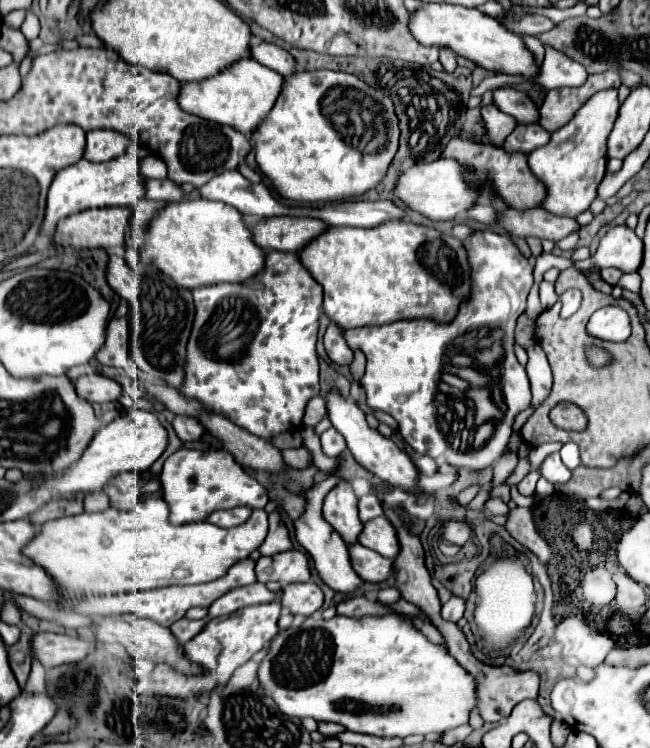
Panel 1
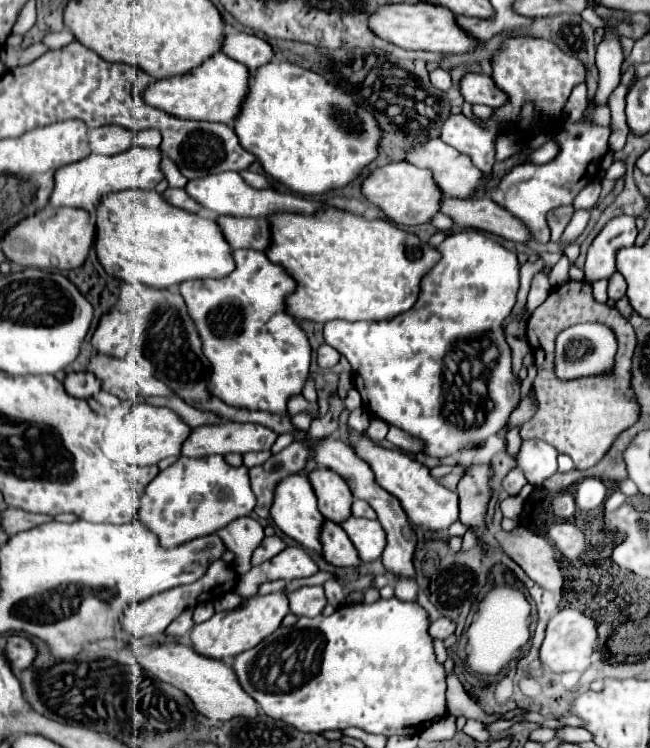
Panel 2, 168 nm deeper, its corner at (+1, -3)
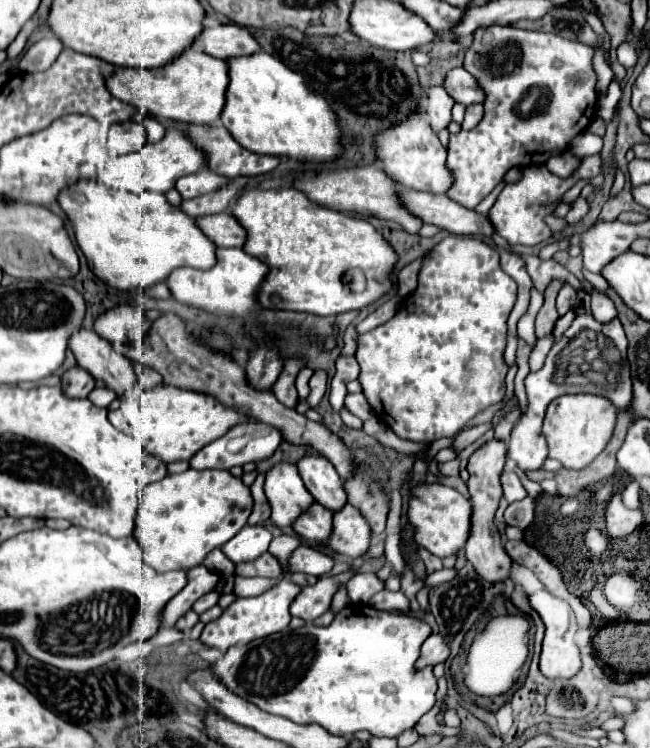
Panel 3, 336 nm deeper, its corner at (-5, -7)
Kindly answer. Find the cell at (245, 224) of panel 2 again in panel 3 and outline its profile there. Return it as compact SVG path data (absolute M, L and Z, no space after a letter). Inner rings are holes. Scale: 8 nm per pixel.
M227 211L197 217L195 223L217 247L241 247L245 241L245 229Z

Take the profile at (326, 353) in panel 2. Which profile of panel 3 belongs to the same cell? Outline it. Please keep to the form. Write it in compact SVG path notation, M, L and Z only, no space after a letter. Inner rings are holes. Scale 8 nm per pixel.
M317 369L313 373L313 377L309 379L309 389L311 389L311 393L307 397L307 405L313 409L323 399L323 395L327 391L327 373L323 369Z

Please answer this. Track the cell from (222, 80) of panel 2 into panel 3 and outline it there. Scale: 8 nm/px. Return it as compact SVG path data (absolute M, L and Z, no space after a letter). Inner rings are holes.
M189 47L179 57L157 69L119 67L105 81L105 87L109 93L113 93L113 97L135 105L147 115L189 125L213 125L219 123L219 115L225 105L227 83L229 75L223 59L209 57L207 53Z

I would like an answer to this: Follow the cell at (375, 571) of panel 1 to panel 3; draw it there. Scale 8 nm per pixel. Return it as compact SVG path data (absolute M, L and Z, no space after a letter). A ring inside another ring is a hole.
M315 501L307 511L303 511L293 521L291 529L307 541L323 543L323 541L327 541L329 531L331 531L331 513L329 513L329 509L325 509L323 505L319 505Z

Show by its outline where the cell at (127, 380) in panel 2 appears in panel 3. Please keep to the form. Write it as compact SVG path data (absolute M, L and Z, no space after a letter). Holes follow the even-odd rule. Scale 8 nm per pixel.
M79 327L69 337L69 349L73 351L81 369L89 371L99 381L105 381L105 385L113 389L117 395L123 395L127 389L135 385L135 363L113 351L111 343L99 337L93 329Z

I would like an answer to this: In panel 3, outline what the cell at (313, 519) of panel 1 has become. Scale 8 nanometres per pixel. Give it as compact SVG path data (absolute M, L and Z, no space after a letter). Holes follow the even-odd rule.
M281 461L265 473L265 495L271 505L271 521L281 529L291 529L301 509L313 503L311 493L305 489L297 465Z

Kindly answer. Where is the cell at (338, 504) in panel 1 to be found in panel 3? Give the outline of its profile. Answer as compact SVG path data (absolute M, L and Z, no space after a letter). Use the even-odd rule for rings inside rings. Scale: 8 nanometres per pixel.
M311 451L297 461L297 467L307 491L313 495L317 503L325 505L331 511L337 511L341 509L341 505L347 503L343 479L339 477L329 459Z

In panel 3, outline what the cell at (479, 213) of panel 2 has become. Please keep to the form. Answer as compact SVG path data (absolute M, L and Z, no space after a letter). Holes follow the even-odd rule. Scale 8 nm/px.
M401 189L399 201L423 223L437 225L439 229L445 229L453 235L493 235L493 227L489 227L485 215L457 205L447 195Z

